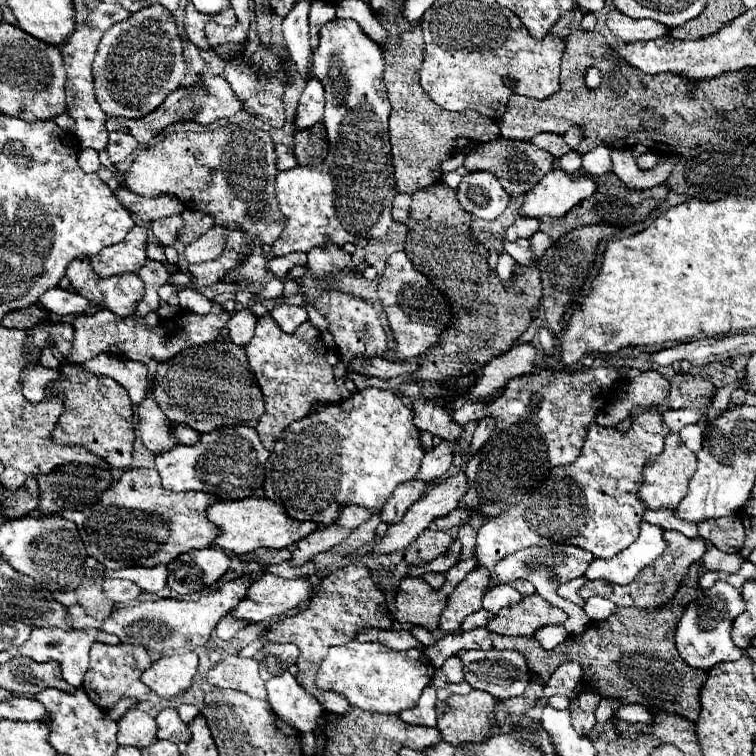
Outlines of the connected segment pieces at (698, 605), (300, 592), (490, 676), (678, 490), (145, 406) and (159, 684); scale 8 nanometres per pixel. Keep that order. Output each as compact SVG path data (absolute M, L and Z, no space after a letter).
M718 581L712 589L706 589L700 601L692 601L684 607L684 613L676 625L674 643L680 653L680 657L696 669L710 669L724 661L736 661L732 657L734 651L738 651L730 637L730 627L736 615L744 609L744 599L740 597L740 591L732 585Z
M262 573L256 581L250 581L246 597L232 609L232 617L236 619L244 619L244 621L254 621L254 623L262 623L262 621L270 621L274 617L282 617L284 613L296 609L298 605L302 605L304 601L308 601L312 597L312 579L310 577L298 577L298 579L282 579L276 577L272 573Z
M488 649L488 651L458 651L456 657L462 659L464 681L472 689L488 691L488 693L492 693L494 697L500 697L500 699L522 695L524 689L528 687L530 677L532 677L528 667L526 667L524 657L520 657L520 653L516 653L516 651L496 651L496 649Z
M669 433L664 451L652 463L644 467L644 483L640 485L640 497L650 509L676 509L688 491L688 481L696 471L696 455L680 441L678 433Z
M148 395L142 405L138 407L138 431L142 437L142 443L154 451L154 453L162 453L172 449L174 445L178 445L178 441L172 435L170 429L170 421L166 419L166 415L162 413L162 409L156 405L154 397Z
M182 653L182 655L168 655L154 661L144 673L142 681L162 699L172 699L186 689L190 689L194 673L198 667L196 653Z

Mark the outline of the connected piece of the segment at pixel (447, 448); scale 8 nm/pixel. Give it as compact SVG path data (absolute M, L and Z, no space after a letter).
M442 443L440 447L426 451L420 471L414 479L424 481L424 483L432 483L432 481L436 481L436 477L440 479L450 469L452 455L456 455L456 453L460 453L460 445L448 445L448 443Z

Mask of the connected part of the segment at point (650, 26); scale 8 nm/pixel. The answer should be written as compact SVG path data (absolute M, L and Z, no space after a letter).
M610 11L606 17L606 25L614 37L622 41L650 41L664 37L668 33L666 25L660 25L652 19L632 19L620 11Z

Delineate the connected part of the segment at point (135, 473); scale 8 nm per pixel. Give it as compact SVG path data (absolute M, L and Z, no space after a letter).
M128 469L114 487L102 495L90 513L60 511L56 515L76 523L86 553L100 561L106 569L132 565L156 567L160 563L168 565L172 559L190 549L204 549L212 545L218 529L208 521L206 507L216 501L218 499L214 495L202 491L166 491L160 485L156 469Z

